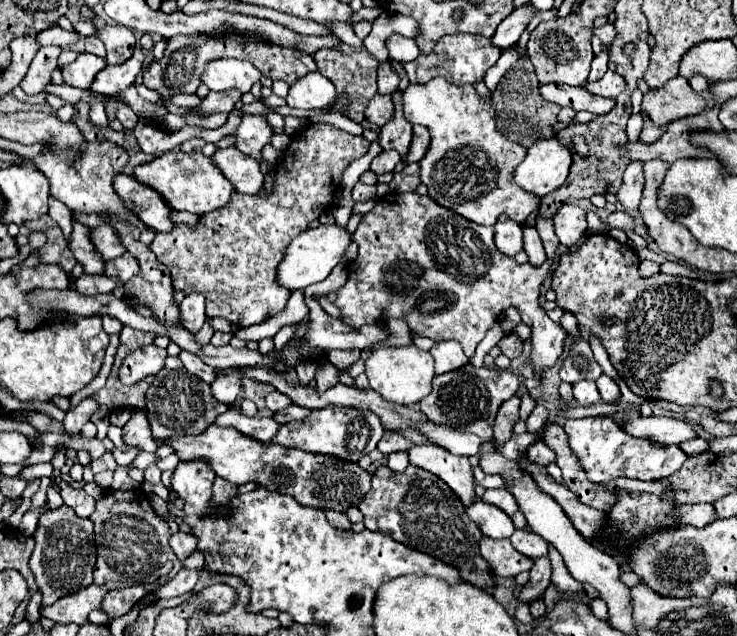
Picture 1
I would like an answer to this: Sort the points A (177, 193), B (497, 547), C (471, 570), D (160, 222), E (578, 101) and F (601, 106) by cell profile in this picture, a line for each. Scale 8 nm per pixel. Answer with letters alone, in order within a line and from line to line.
A
B
C
D
E F

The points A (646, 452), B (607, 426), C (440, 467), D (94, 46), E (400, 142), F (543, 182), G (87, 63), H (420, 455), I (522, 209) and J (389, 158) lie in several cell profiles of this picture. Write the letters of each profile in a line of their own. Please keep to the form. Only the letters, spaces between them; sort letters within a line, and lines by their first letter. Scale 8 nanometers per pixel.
A B
C H
D
E
F
G
I
J

